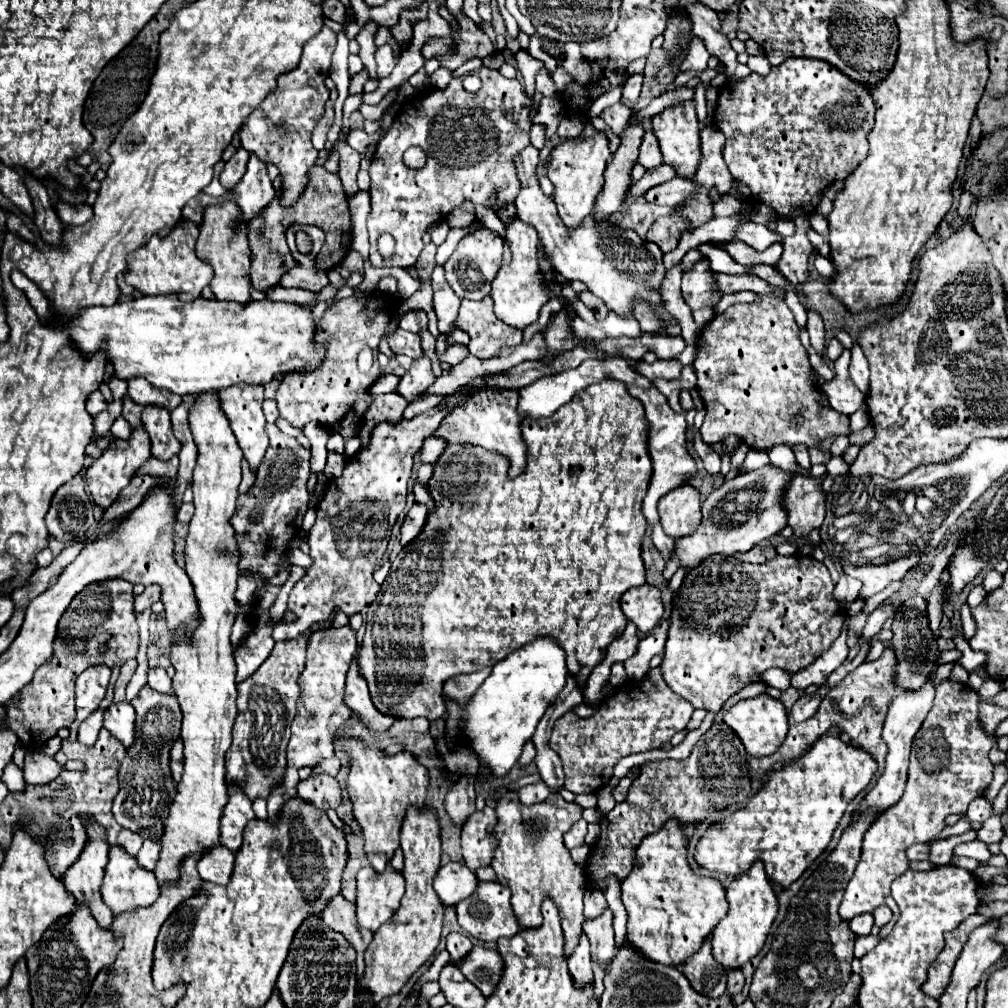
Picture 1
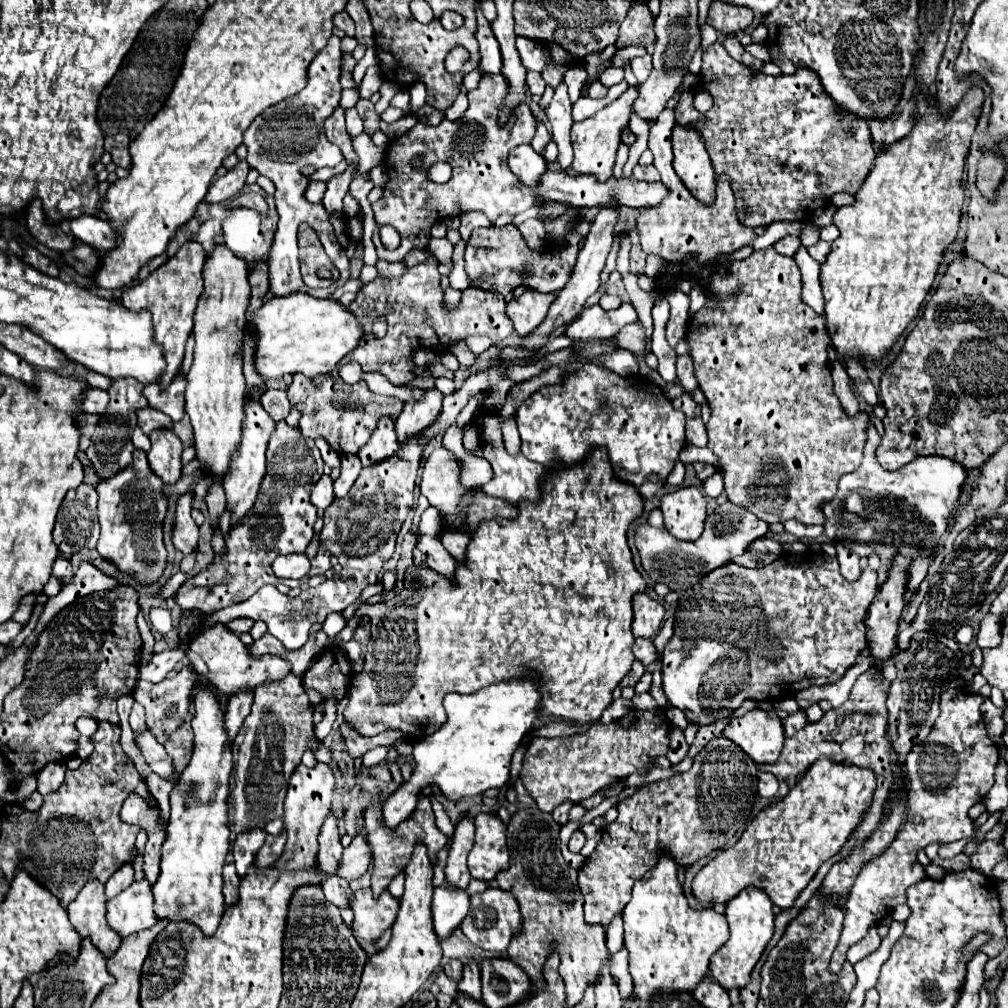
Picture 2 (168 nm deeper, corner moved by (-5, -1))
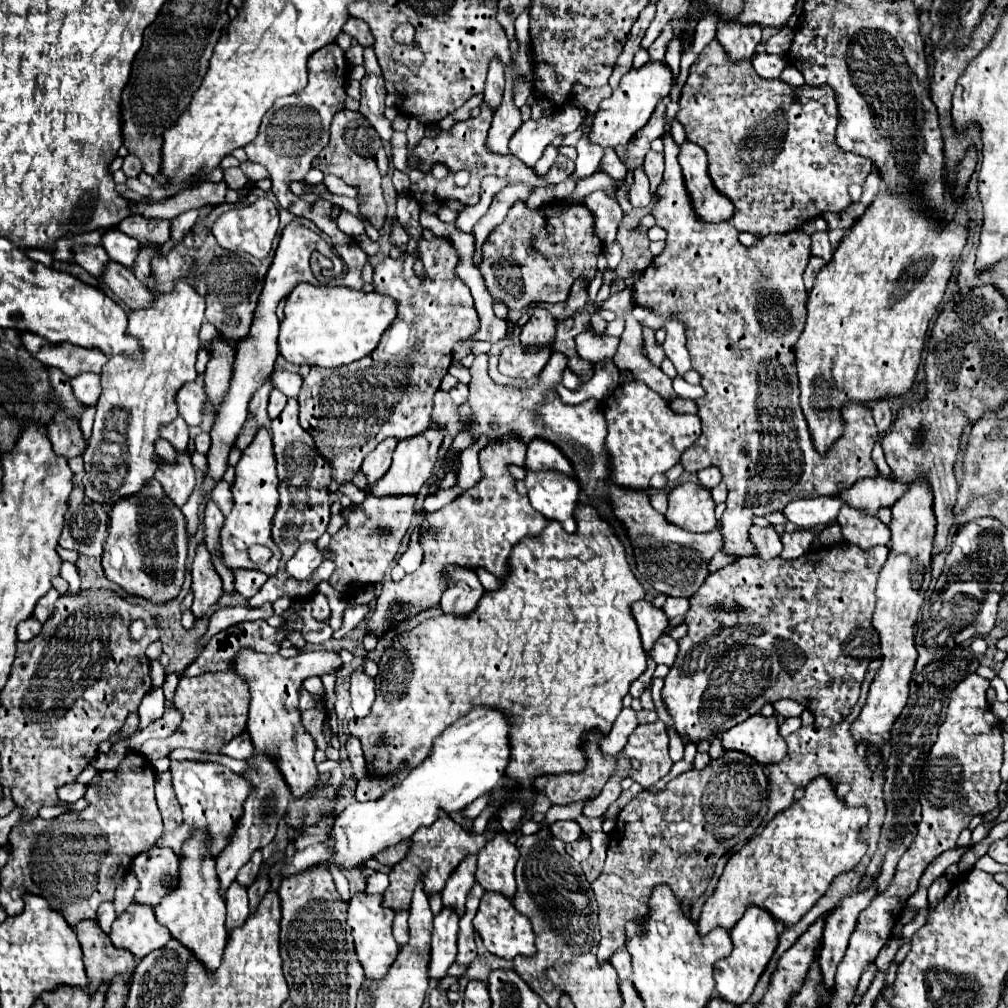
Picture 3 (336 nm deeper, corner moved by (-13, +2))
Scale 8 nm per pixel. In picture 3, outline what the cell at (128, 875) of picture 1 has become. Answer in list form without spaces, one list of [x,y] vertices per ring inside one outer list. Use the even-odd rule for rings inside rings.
[[[131,904],[123,916],[113,922],[111,942],[117,948],[129,950],[137,960],[145,954],[163,948],[171,940],[165,926],[155,920],[153,908],[145,904]]]

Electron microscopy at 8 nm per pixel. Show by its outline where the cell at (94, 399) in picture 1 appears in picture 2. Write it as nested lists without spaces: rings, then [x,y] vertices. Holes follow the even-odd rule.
[[[89,389],[83,401],[83,411],[85,413],[105,413],[109,405],[109,393],[103,389]]]

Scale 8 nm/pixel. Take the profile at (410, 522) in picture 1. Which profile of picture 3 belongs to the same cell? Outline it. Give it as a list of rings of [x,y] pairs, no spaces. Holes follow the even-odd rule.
[[[447,566],[447,574],[449,582],[455,584],[455,588],[447,588],[443,592],[441,610],[445,614],[471,614],[477,608],[481,594],[485,594],[477,574],[459,566]]]

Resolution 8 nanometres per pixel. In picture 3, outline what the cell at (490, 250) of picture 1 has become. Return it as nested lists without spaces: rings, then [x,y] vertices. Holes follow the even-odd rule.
[[[525,200],[515,202],[497,230],[489,236],[489,240],[483,246],[483,260],[479,264],[479,270],[485,278],[485,284],[493,296],[493,300],[503,302],[509,310],[525,310],[531,304],[557,304],[565,302],[569,296],[569,290],[577,278],[585,278],[589,284],[597,274],[597,256],[603,252],[603,242],[595,234],[595,218],[581,202],[557,202],[553,200],[553,208],[559,208],[559,212],[551,210],[549,206],[531,210],[527,208]]]

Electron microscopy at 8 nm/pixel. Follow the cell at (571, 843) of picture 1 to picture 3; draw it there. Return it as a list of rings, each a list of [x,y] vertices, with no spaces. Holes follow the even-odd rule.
[[[575,840],[575,842],[567,844],[565,850],[567,850],[567,854],[569,854],[573,860],[577,860],[577,862],[583,862],[583,860],[591,854],[589,840]]]

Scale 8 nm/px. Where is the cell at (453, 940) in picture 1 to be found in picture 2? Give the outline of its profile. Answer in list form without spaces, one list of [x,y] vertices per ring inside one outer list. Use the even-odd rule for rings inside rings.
[[[469,959],[469,963],[463,965],[463,981],[459,983],[459,991],[467,993],[469,997],[481,1001],[481,979],[479,979],[479,963],[475,959]]]

